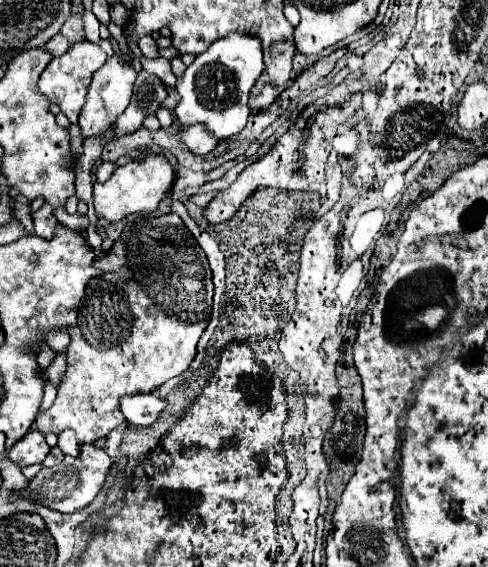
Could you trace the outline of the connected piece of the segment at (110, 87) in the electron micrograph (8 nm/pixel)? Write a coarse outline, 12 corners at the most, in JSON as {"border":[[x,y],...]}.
{"border":[[132,48],[94,72],[82,136],[102,132],[128,108],[136,70]]}

